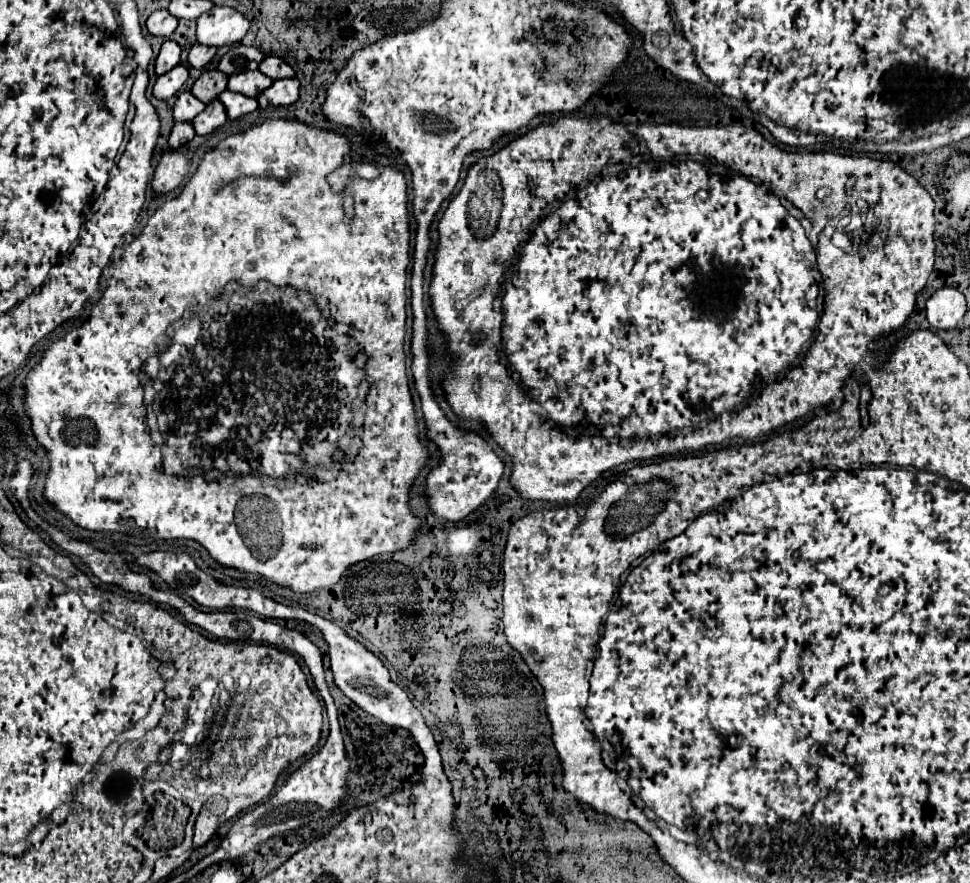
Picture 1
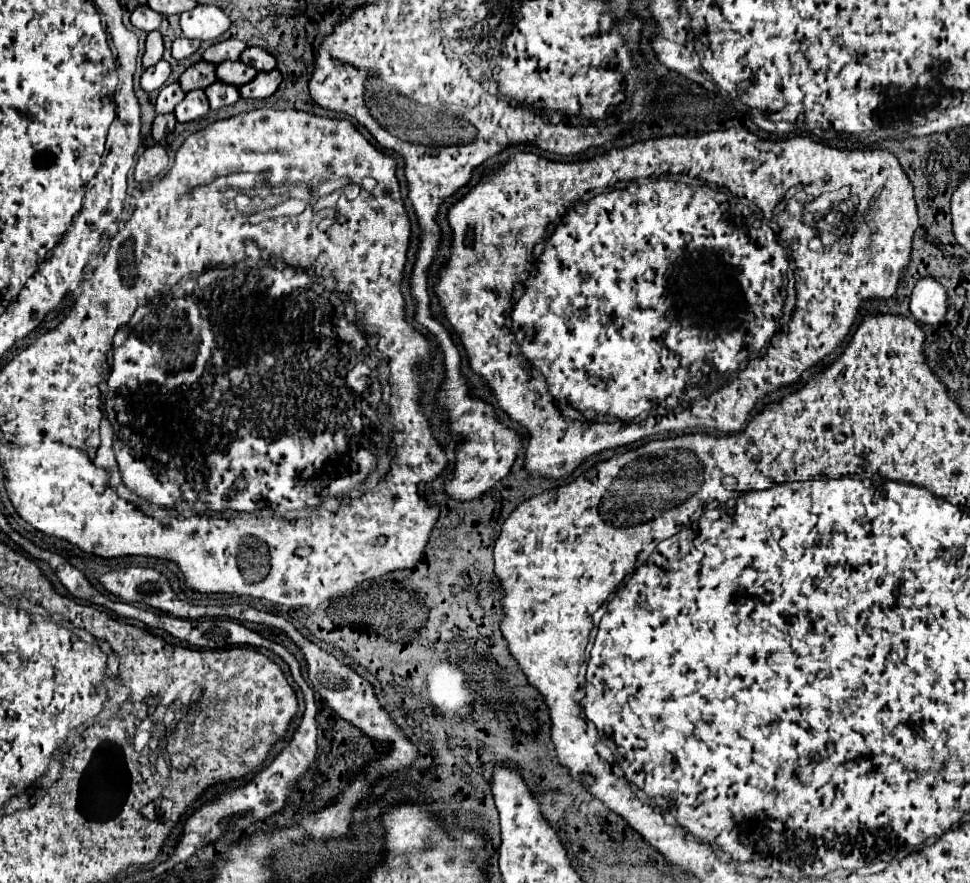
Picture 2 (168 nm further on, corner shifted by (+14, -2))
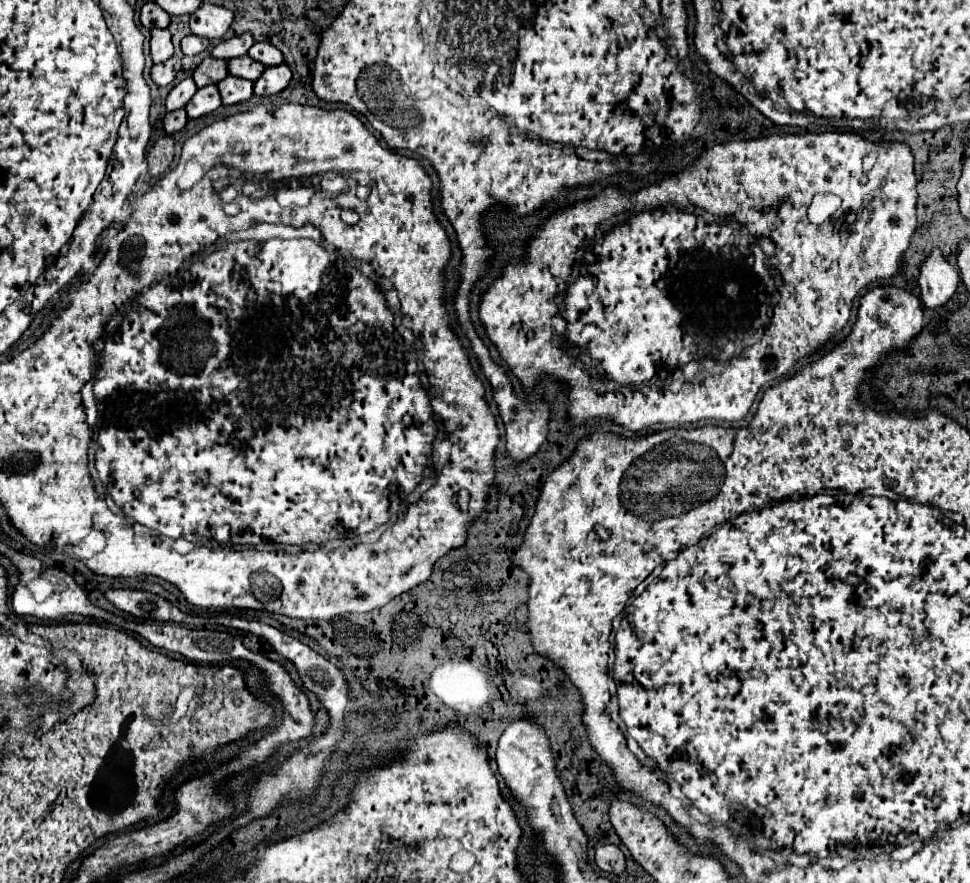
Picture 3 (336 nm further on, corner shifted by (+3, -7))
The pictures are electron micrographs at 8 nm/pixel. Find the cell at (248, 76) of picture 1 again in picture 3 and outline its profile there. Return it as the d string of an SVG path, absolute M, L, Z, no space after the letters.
M247 54L229 60L227 66L229 66L229 74L245 78L245 80L251 80L251 82L255 82L263 74L263 70L265 70L265 66L261 62L249 58Z

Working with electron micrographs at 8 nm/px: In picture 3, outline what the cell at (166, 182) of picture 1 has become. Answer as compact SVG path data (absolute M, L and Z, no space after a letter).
M161 134L155 140L155 144L151 146L151 150L147 154L147 162L149 162L149 174L153 178L167 172L173 162L173 136Z

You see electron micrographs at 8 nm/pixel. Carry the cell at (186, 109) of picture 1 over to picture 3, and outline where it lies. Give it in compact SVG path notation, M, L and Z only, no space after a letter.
M189 76L189 78L185 78L185 80L181 80L181 82L177 82L177 84L173 86L173 90L169 92L167 100L165 100L167 110L183 108L183 106L193 98L193 94L195 94L195 92L197 92L197 86L195 86L195 82L193 82L193 78L191 78L191 76Z

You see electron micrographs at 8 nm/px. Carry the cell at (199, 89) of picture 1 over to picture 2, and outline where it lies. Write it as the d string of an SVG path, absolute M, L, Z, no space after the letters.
M198 61L192 67L188 67L180 75L180 79L178 79L182 91L188 93L188 91L194 91L194 89L206 89L206 87L210 87L216 81L214 69L216 69L216 65L206 63L206 61Z

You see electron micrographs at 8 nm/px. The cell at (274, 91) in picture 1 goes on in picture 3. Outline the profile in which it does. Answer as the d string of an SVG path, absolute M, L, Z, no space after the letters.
M283 62L283 64L277 64L277 66L269 66L265 68L265 72L255 80L255 88L253 92L257 96L269 96L269 94L277 94L281 92L283 88L287 88L291 80L291 70L289 66Z

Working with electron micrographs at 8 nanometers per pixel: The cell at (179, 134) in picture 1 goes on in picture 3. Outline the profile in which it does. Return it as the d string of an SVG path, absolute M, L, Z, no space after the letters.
M181 108L177 112L167 112L165 114L163 128L165 128L167 134L175 134L185 126L185 122L187 122L187 112L185 112L185 108Z

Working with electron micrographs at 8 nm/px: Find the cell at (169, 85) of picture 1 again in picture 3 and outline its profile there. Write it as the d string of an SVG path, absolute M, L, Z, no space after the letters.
M171 56L167 62L161 62L161 64L153 64L151 68L151 78L155 84L159 86L167 86L175 80L177 72L181 70L181 60L177 56Z

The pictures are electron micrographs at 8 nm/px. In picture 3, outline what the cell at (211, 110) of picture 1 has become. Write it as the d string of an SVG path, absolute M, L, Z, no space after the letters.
M205 86L205 88L199 88L193 96L193 100L189 100L189 104L185 104L185 110L187 110L187 116L189 118L199 118L203 114L209 114L213 110L217 110L221 106L221 98L219 98L219 92L217 92L217 86Z

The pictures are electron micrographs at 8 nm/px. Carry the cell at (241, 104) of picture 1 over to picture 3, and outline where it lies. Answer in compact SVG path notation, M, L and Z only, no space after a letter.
M227 76L225 80L221 80L221 84L217 84L219 92L221 92L221 100L223 104L237 104L243 100L249 100L253 94L253 82L245 80L245 78L237 78L237 76Z

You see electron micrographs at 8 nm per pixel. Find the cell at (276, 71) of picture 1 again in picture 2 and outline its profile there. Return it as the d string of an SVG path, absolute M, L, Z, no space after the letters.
M248 47L242 53L240 61L254 67L256 71L272 71L272 69L276 69L276 59L268 51L264 51L260 47Z

